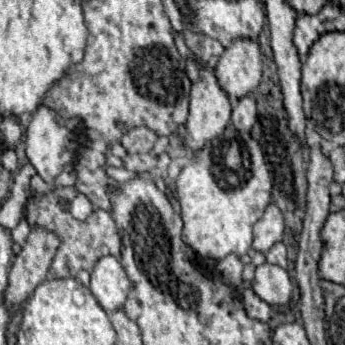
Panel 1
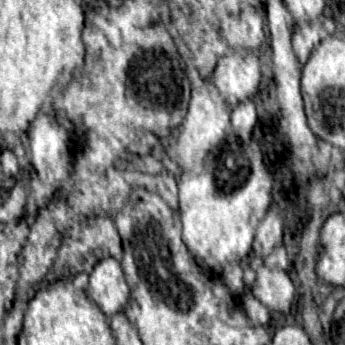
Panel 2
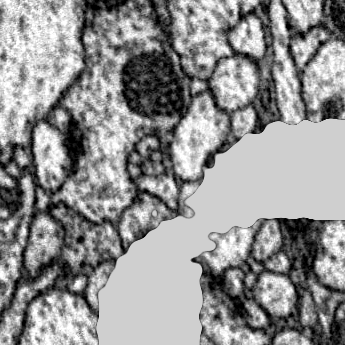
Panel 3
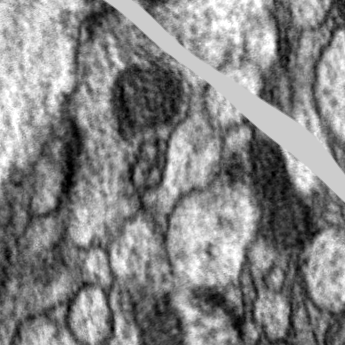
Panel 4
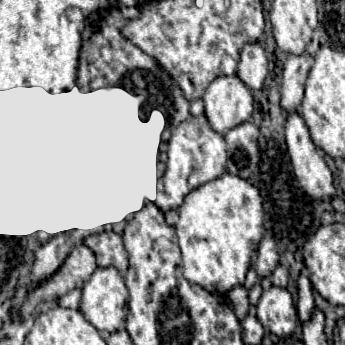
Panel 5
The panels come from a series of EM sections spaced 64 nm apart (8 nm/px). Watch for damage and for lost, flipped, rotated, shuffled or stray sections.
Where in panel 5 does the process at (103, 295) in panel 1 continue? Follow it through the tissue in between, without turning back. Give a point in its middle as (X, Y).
(103, 302)

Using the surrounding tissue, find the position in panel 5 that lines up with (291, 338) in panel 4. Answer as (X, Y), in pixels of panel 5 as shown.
(298, 329)

